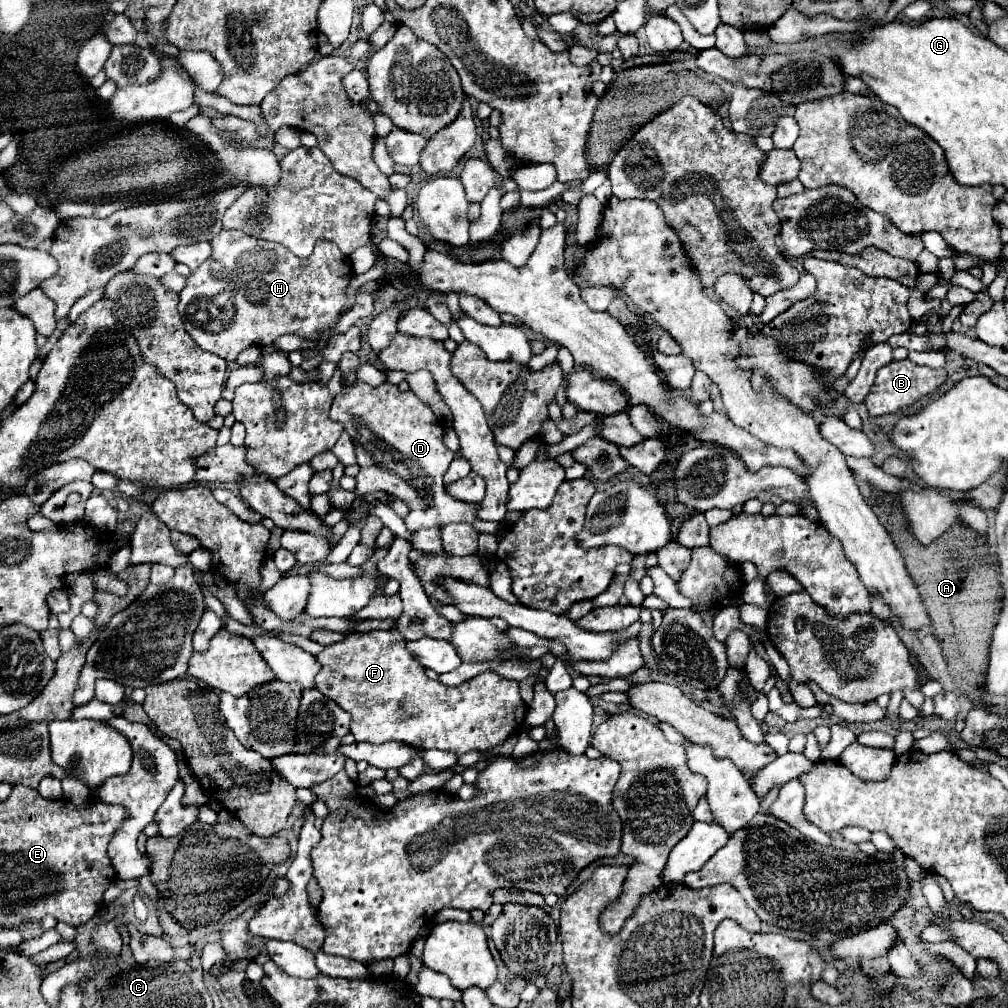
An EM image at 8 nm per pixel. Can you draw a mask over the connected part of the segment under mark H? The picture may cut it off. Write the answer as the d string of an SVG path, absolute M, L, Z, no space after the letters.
M221 230L213 240L213 254L201 268L193 270L187 278L185 288L179 292L179 312L189 336L205 352L213 352L225 360L235 360L239 352L249 346L271 346L281 334L295 334L303 340L321 342L329 332L323 346L323 360L339 362L343 352L357 352L361 344L361 330L351 326L345 334L337 332L337 322L347 306L347 286L351 280L351 262L341 250L329 240L317 240L315 250L309 258L293 256L285 246L247 236L237 230Z

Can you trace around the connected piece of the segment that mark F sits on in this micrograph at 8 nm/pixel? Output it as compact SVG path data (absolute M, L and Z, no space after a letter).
M397 628L349 634L341 642L327 644L317 654L317 662L323 670L315 678L315 688L351 714L351 734L355 736L355 742L383 744L389 740L399 740L413 748L437 748L453 752L457 758L461 758L471 750L487 752L505 744L505 740L513 736L525 722L527 706L523 706L519 696L519 682L501 678L493 672L477 674L459 686L445 686L437 680L429 680L423 666L407 652L407 642Z

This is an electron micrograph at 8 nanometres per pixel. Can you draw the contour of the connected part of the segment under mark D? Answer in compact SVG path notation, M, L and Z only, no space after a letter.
M355 382L335 396L329 416L335 422L341 422L353 438L357 464L361 466L357 476L357 494L331 492L331 504L335 508L349 508L355 496L383 490L409 506L405 526L411 534L421 528L447 526L451 522L465 522L473 526L479 518L477 506L445 494L443 476L455 454L443 444L443 422L411 390L401 392L393 384L369 386L365 382Z

